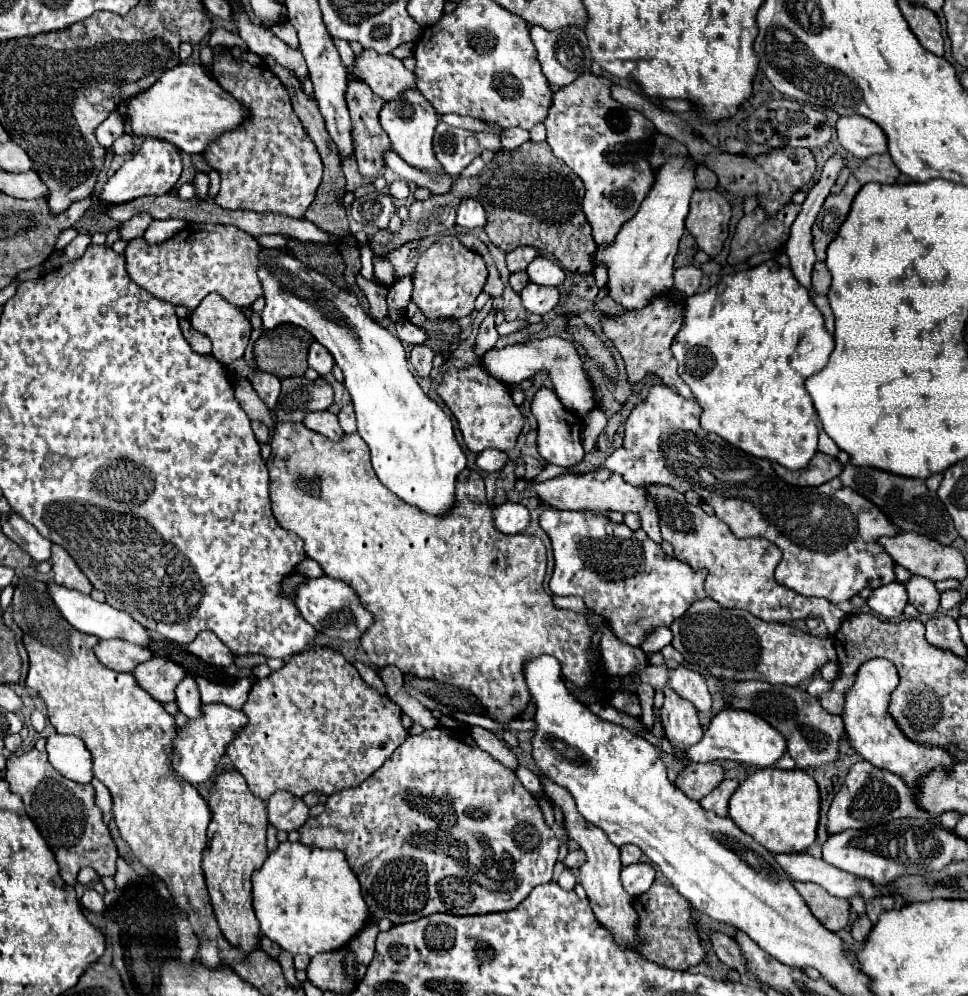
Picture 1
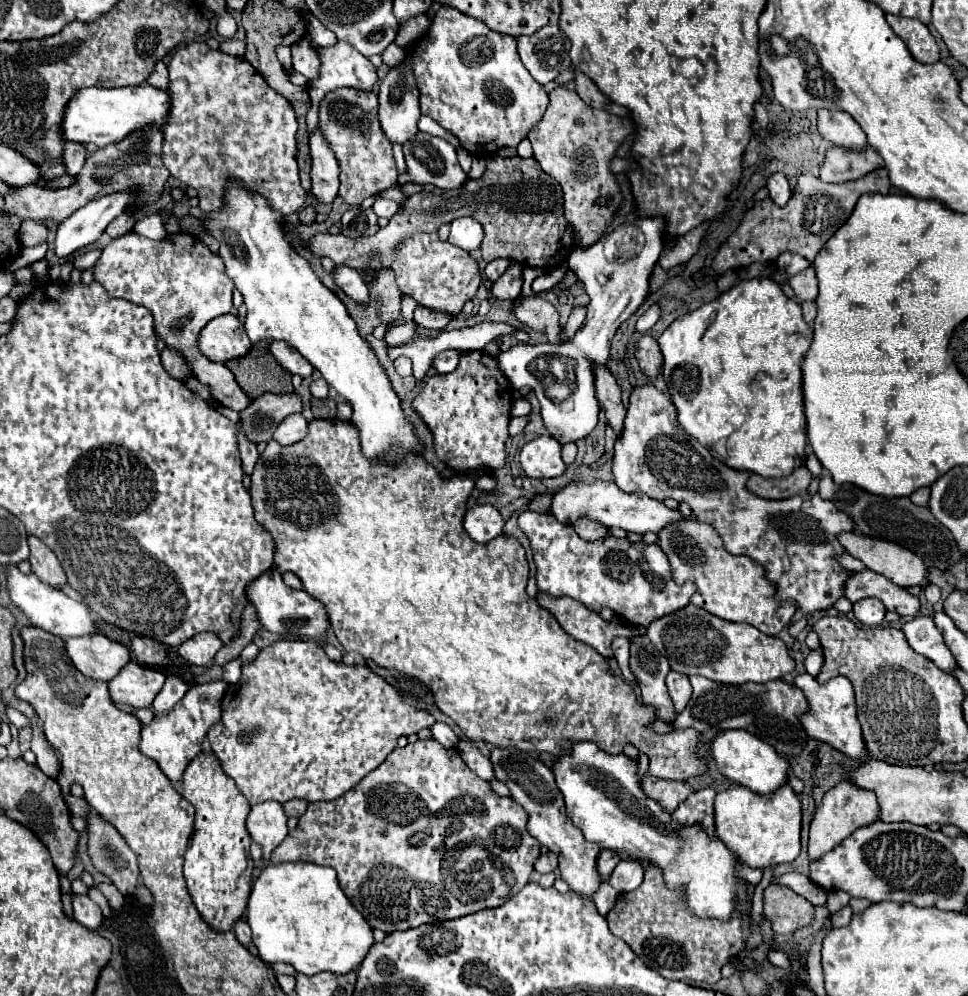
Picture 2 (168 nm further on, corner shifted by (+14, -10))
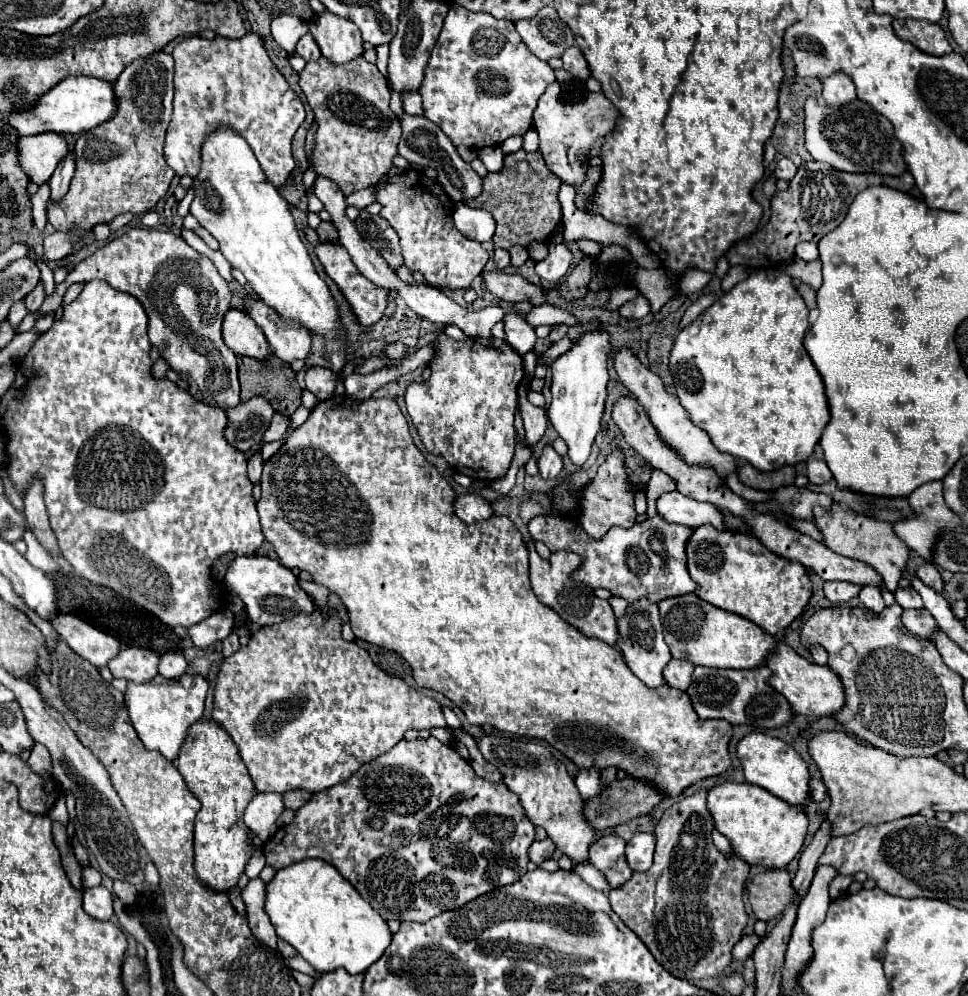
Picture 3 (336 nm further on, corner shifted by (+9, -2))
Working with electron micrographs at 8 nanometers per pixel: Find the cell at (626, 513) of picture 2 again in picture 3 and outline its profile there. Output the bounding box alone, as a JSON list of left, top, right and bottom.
[657,490,727,530]

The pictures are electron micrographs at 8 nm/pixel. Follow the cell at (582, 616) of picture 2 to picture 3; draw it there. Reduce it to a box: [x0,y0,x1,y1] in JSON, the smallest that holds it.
[527,538,619,646]

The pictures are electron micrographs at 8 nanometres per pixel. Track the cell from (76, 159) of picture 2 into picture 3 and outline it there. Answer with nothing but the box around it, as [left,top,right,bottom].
[49,154,75,202]

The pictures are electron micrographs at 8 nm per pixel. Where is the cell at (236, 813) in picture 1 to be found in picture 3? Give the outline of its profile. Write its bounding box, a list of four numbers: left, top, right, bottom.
[177,718,255,890]

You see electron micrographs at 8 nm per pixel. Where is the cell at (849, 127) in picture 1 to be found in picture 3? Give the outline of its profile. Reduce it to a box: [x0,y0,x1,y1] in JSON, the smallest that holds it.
[823,72,857,106]

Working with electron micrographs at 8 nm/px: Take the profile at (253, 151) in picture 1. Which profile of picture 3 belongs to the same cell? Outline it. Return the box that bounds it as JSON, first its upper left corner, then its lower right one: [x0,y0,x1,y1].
[165,32,305,188]

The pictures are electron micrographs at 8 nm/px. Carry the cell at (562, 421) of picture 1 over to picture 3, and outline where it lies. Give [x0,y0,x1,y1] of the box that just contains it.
[537,446,563,478]

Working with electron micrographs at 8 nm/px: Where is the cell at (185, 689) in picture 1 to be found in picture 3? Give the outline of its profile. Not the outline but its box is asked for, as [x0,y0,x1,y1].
[159,652,187,678]

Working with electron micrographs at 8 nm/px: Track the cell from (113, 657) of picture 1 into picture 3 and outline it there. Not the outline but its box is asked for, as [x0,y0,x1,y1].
[51,614,119,668]

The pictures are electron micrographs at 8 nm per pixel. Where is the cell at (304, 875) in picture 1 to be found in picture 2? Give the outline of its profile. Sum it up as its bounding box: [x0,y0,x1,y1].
[246,862,374,976]

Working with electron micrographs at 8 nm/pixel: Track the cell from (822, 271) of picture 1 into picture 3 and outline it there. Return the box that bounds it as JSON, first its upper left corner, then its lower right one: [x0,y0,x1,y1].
[789,260,821,290]

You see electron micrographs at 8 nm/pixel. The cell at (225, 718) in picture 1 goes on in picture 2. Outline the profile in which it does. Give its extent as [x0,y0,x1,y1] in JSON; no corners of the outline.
[140,680,228,784]

